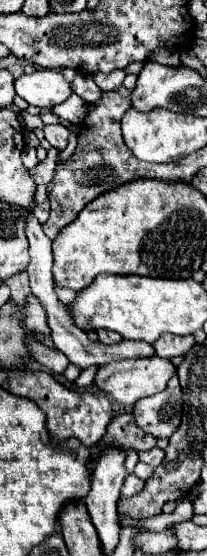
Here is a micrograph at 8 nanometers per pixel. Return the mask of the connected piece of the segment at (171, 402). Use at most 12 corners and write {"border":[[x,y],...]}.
{"border":[[177,373],[165,391],[135,403],[137,425],[171,437],[181,423]]}

